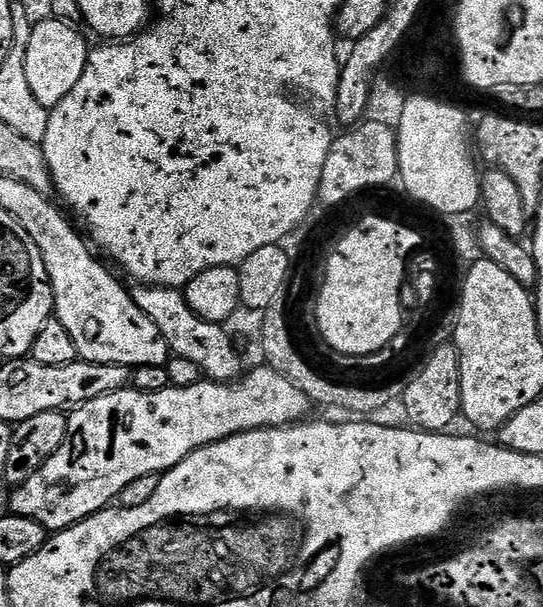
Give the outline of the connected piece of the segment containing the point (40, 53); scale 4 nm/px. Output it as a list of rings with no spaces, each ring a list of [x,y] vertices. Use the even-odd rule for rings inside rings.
[[[53,18],[45,19],[39,24],[37,21],[30,29],[24,70],[28,74],[28,86],[32,86],[32,94],[36,94],[36,102],[52,109],[66,97],[72,86],[76,86],[76,82],[80,82],[80,74],[84,74],[86,69],[88,47],[75,25]]]

